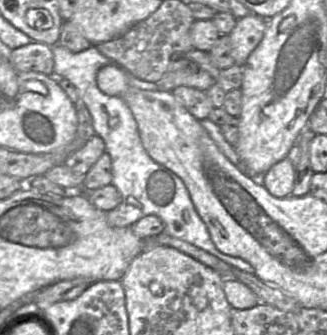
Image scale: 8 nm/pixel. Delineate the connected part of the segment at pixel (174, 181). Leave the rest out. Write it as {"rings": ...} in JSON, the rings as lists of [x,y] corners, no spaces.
{"rings":[[[57,44],[52,47],[52,51],[54,57],[53,76],[69,80],[77,88],[80,99],[84,101],[92,116],[95,133],[104,140],[106,152],[110,155],[112,160],[112,185],[120,192],[122,201],[115,209],[107,212],[108,224],[113,227],[132,227],[141,218],[147,215],[156,215],[161,218],[165,224],[164,233],[201,248],[243,272],[254,274],[254,268],[251,264],[241,258],[224,254],[216,248],[210,237],[207,226],[194,207],[184,182],[173,171],[155,162],[147,153],[139,134],[137,122],[127,103],[122,98],[109,96],[99,89],[97,85],[98,71],[106,65],[116,65],[115,62],[104,56],[96,45],[92,45],[82,52],[73,53]]]}

